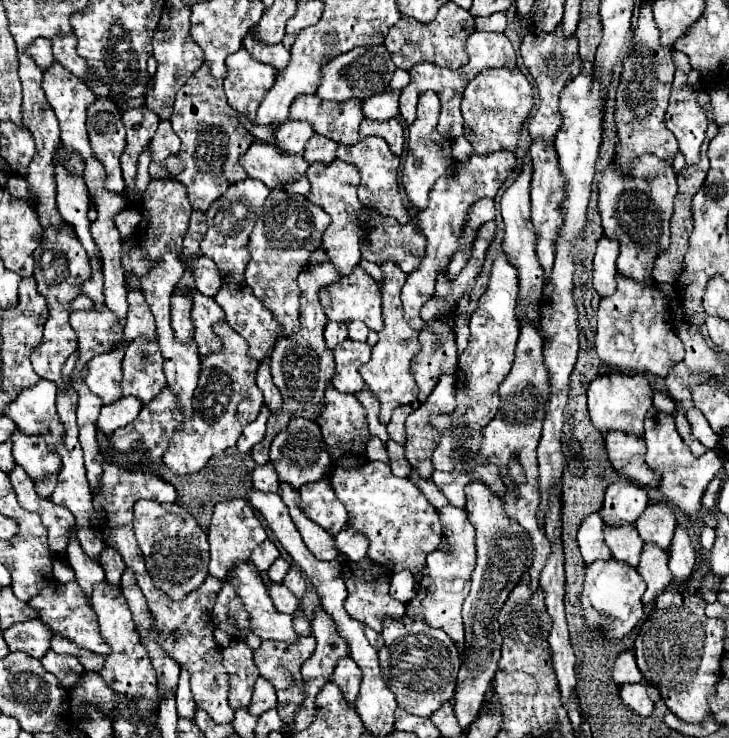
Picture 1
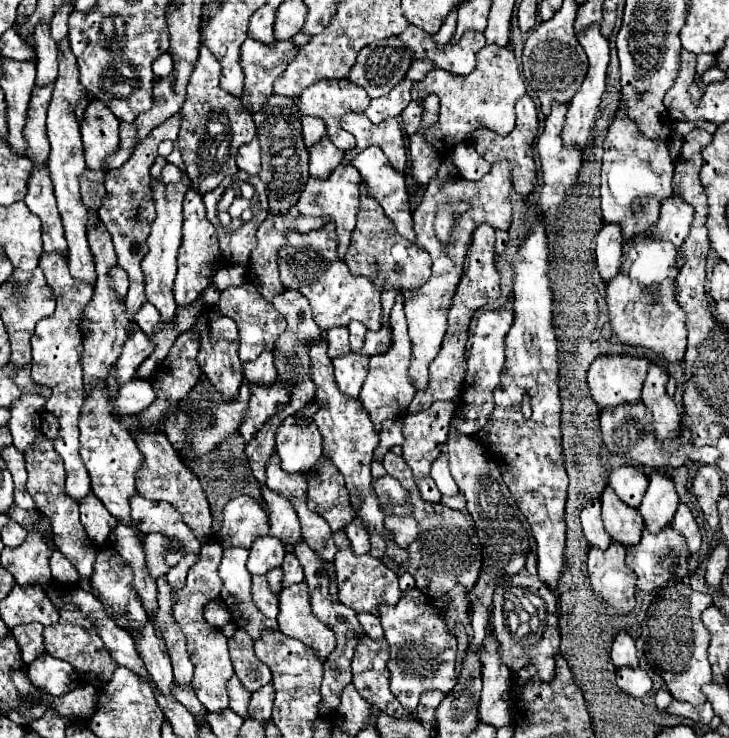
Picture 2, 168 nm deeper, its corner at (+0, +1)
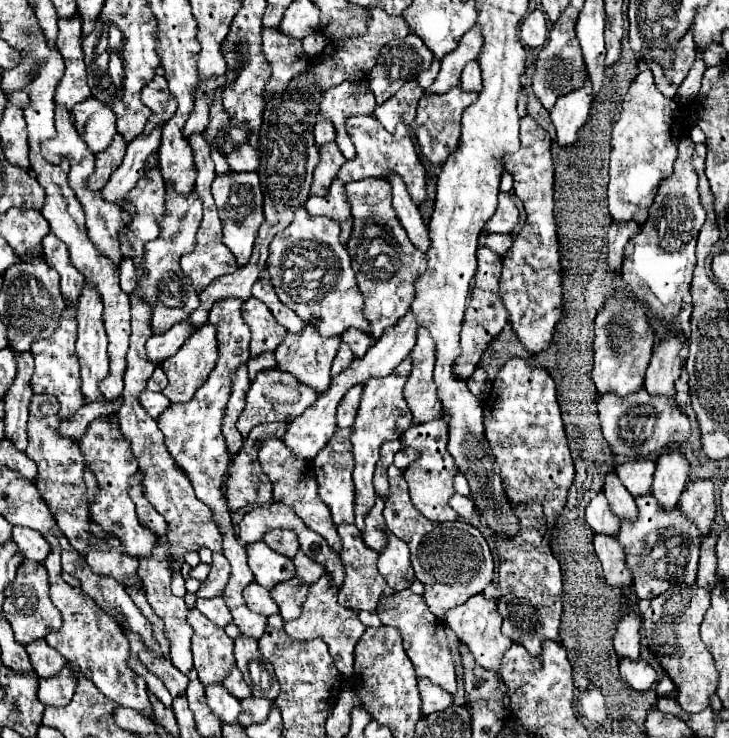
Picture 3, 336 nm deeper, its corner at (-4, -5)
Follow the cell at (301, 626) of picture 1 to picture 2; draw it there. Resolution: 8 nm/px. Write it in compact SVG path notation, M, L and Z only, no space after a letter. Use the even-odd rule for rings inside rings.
M296 583L294 587L288 587L280 593L280 613L276 621L284 635L310 645L322 661L326 661L336 647L334 633L322 621L314 619L310 611L306 583Z

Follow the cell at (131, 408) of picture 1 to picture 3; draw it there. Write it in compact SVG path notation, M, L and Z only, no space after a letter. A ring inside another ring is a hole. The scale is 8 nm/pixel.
M144 391L140 395L140 403L152 419L158 419L158 415L162 415L170 407L170 401L166 401L162 393L152 393L152 391Z

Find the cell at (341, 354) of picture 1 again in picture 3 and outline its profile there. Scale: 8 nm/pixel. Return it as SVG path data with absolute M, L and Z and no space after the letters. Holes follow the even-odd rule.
M352 387L344 395L344 399L338 405L338 427L352 427L356 411L358 411L360 395L362 395L362 387Z

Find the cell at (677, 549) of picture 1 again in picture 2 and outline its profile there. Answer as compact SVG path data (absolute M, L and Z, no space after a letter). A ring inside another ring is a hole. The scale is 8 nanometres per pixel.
M682 503L678 505L678 511L672 519L672 527L686 539L686 547L688 547L690 555L700 551L702 537L700 537L700 531L698 531L698 525L696 525L696 521L694 521L694 517L692 517L692 513L686 505L682 505Z

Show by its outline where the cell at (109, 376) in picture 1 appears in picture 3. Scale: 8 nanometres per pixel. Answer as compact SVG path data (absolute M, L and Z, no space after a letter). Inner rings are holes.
M182 321L182 323L174 325L172 329L168 329L168 333L164 333L164 335L152 335L146 341L146 353L148 353L150 361L154 365L158 365L166 357L174 355L194 331L196 331L196 327L190 321Z

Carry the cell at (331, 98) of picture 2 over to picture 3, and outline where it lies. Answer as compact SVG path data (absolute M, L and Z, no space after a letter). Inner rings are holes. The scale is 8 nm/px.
M344 81L324 93L320 103L320 115L336 125L336 143L346 159L352 159L356 149L346 133L346 119L354 115L372 115L376 99L370 93L368 81Z

